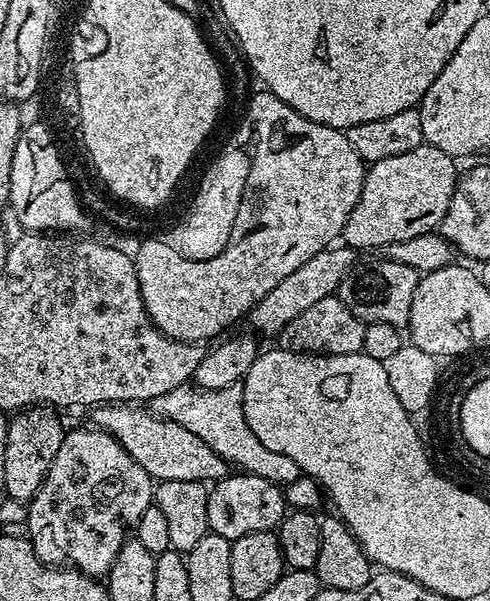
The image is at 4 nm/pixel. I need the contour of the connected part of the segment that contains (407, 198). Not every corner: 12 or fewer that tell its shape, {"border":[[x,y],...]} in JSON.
{"border":[[427,144],[365,171],[344,244],[434,232],[459,176]]}

